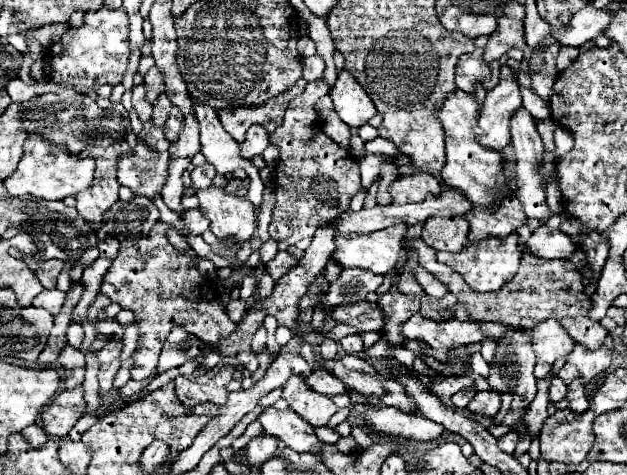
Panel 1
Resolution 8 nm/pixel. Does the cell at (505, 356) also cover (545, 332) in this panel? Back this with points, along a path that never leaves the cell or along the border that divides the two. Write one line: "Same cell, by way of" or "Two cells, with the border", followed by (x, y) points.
Two cells, with the border (531, 330), (532, 345), (536, 356), (533, 374), (537, 380)

